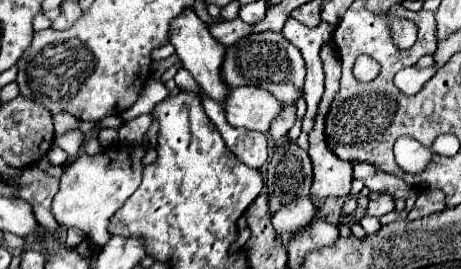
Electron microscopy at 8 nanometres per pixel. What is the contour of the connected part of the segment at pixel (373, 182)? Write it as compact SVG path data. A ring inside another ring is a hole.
M352 161L352 169L354 179L362 179L370 191L388 191L396 199L404 199L406 211L410 212L413 209L418 191L415 187L404 183L400 177L384 173L364 161Z

